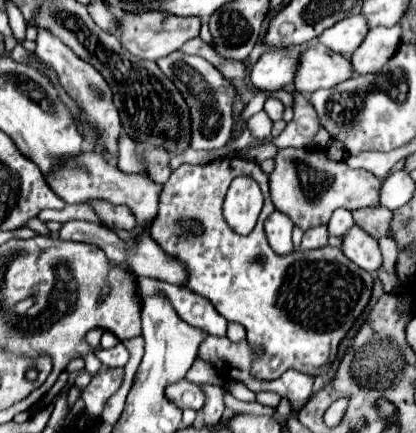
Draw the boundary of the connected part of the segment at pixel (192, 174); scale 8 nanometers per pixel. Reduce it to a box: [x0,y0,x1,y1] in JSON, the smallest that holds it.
[149,156,375,378]

